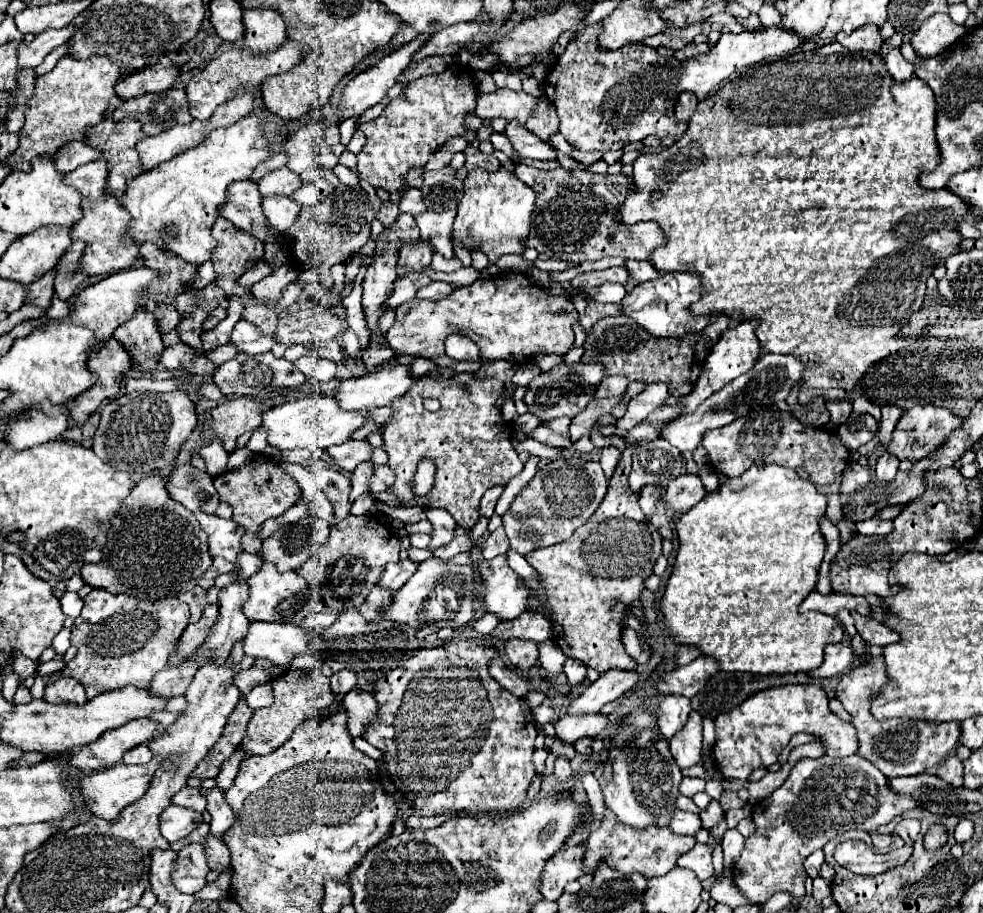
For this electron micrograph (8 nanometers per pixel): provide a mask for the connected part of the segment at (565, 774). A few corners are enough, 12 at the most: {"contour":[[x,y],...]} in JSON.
{"contour":[[567,758],[555,760],[555,776],[561,782],[569,780],[571,766]]}

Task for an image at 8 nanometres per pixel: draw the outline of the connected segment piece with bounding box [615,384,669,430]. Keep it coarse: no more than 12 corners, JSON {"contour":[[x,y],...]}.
{"contour":[[649,384],[637,394],[619,430],[631,430],[669,398],[667,384]]}

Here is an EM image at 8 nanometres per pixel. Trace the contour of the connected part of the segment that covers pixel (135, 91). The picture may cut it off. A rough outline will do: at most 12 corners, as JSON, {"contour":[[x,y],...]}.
{"contour":[[167,56],[123,76],[117,96],[129,100],[145,92],[165,92],[179,66]]}

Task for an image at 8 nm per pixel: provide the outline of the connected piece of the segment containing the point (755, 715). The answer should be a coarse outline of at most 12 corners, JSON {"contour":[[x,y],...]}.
{"contour":[[823,688],[761,690],[715,718],[715,766],[745,780],[797,732],[857,752]]}

